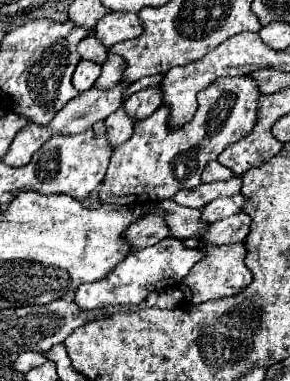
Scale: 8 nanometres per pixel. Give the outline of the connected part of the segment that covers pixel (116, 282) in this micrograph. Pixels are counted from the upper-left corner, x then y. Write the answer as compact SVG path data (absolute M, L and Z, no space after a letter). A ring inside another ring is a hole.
M167 237L151 247L145 249L135 249L121 261L119 269L111 273L111 277L105 277L103 281L81 285L75 291L75 303L79 309L89 311L89 309L101 309L109 305L139 305L151 292L163 290L168 287L179 285L179 281L189 273L189 269L203 257L201 249L187 249L181 245L183 241L175 237Z

